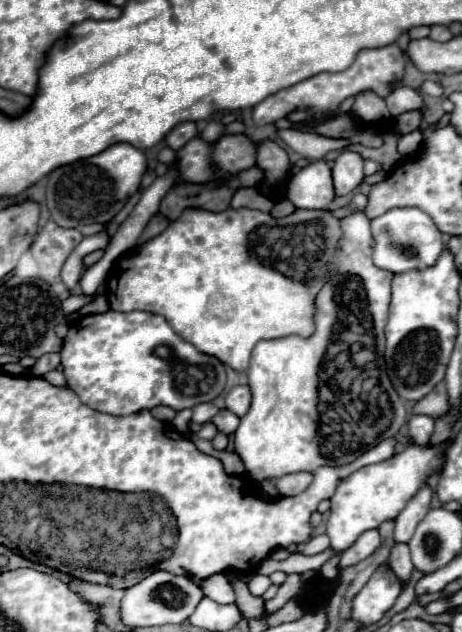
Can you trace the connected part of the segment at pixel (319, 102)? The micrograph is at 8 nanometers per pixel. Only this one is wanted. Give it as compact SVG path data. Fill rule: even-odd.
M394 43L386 45L386 47L380 47L380 49L360 51L356 61L342 73L318 73L310 79L304 79L304 81L300 81L300 83L296 83L288 89L282 89L282 91L266 97L264 101L260 101L254 107L254 121L258 125L268 125L268 123L274 123L274 121L286 117L290 111L294 111L298 107L306 107L320 117L334 115L338 111L338 105L346 97L358 95L360 91L366 91L366 89L372 89L380 97L386 97L386 91L390 91L390 81L402 79L404 63L406 63L406 57L398 49L398 45L394 45Z

